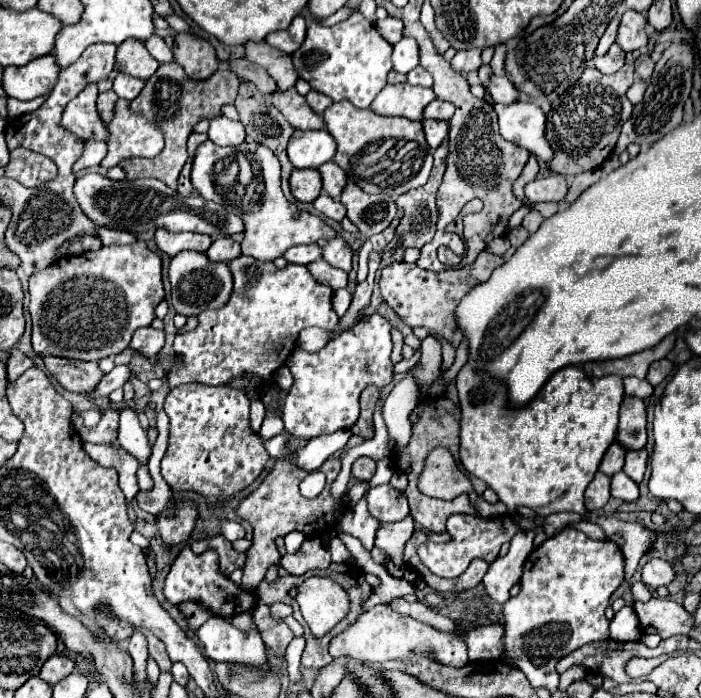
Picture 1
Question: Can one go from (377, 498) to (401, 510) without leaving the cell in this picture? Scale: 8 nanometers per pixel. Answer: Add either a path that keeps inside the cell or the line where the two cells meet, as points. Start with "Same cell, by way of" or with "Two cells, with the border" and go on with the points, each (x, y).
Same cell, by way of (390, 503)

